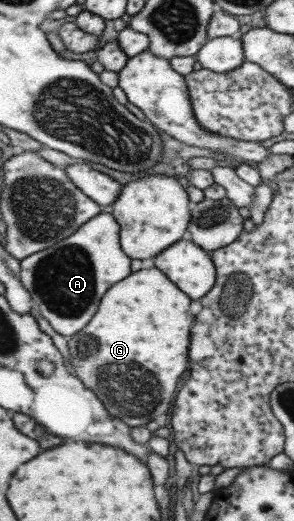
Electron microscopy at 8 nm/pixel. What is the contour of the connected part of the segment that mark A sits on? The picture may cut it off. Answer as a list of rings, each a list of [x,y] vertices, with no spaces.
[[[101,212],[83,223],[75,234],[59,241],[43,251],[37,251],[33,255],[20,260],[21,275],[20,280],[23,287],[31,294],[33,305],[39,309],[38,316],[42,316],[57,333],[63,336],[75,335],[79,333],[91,321],[101,297],[107,293],[107,289],[131,275],[131,258],[120,246],[120,226],[117,220],[110,213]]]

